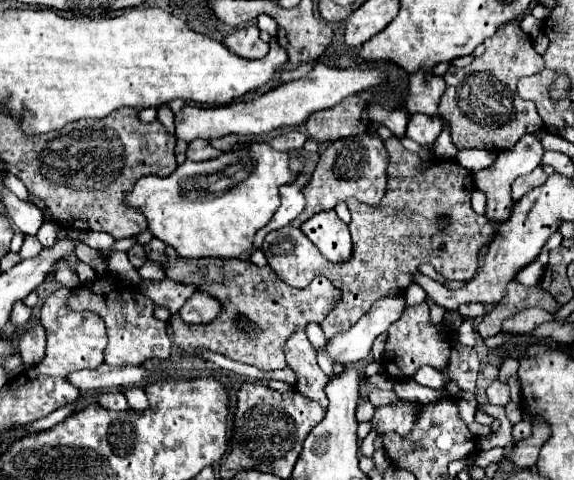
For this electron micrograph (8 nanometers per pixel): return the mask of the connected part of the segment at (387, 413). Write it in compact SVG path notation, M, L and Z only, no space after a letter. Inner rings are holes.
M403 401L403 405L389 405L389 407L377 407L371 423L371 429L377 435L383 435L387 431L395 431L401 437L407 437L413 429L415 421L415 405L409 405Z

